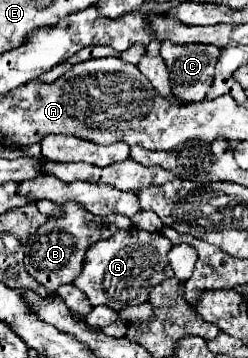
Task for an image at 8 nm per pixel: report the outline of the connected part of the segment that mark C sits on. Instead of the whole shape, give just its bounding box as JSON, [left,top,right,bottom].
[161,42,219,104]

